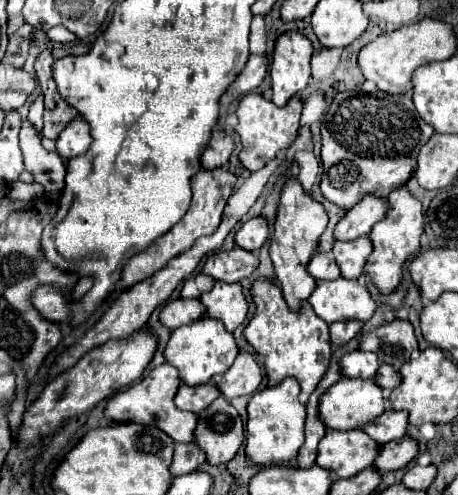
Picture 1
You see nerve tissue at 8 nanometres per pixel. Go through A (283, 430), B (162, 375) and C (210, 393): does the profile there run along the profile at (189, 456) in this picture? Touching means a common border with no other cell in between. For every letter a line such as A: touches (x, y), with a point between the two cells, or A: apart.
A: apart
B: touches (184, 442)
C: apart

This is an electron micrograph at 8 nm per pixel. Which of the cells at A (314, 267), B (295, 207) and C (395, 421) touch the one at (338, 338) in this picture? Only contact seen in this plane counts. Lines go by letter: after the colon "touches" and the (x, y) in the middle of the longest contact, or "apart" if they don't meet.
A: apart
B: apart
C: apart

